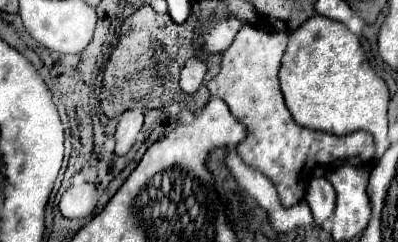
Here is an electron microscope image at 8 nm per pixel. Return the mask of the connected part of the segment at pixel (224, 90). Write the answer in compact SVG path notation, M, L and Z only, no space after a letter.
M245 23L233 45L223 53L221 73L207 83L207 89L211 95L229 103L233 115L241 117L249 129L249 137L236 146L239 156L245 163L253 163L255 169L267 175L275 183L281 203L291 207L304 197L305 188L297 188L305 187L309 175L303 173L303 167L337 159L337 137L301 137L305 127L293 121L279 89L277 73L285 45L287 33L261 31L255 25Z

